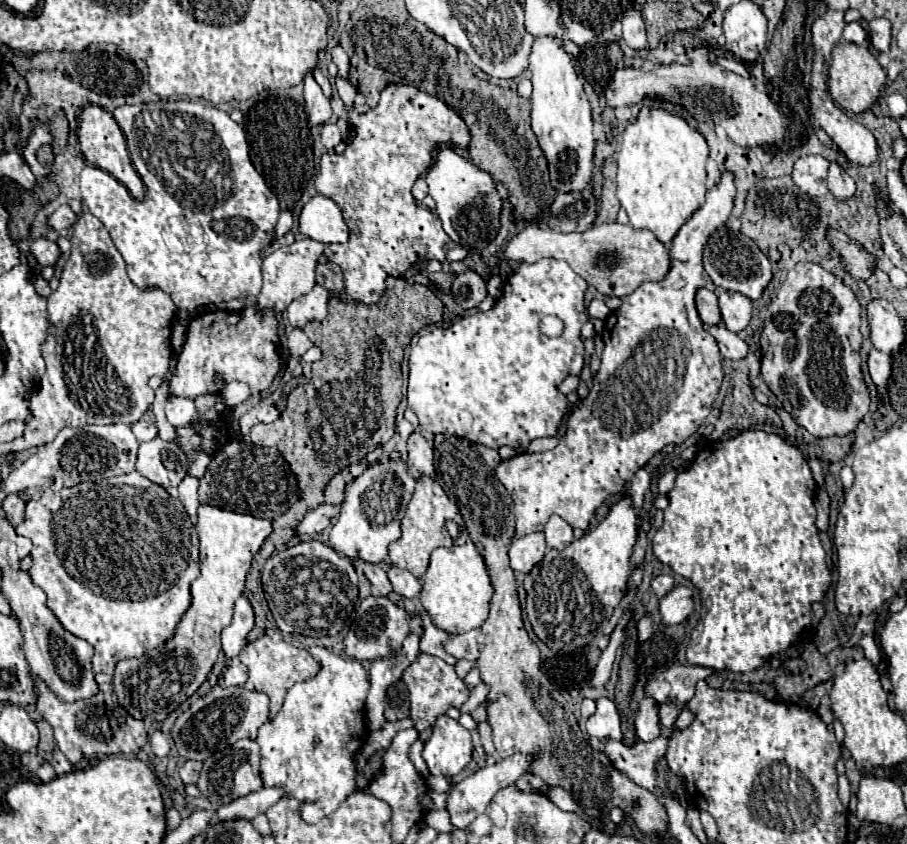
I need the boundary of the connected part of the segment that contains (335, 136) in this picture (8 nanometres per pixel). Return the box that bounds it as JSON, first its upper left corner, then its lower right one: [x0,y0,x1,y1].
[321,124,341,148]

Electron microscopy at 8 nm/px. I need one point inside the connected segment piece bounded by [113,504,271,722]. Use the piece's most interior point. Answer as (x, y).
(150, 687)

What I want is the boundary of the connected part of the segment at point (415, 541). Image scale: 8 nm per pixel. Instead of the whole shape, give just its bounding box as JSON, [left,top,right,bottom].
[389,476,467,578]

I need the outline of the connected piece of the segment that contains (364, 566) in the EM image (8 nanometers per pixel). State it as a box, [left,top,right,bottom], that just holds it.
[353,560,391,596]

